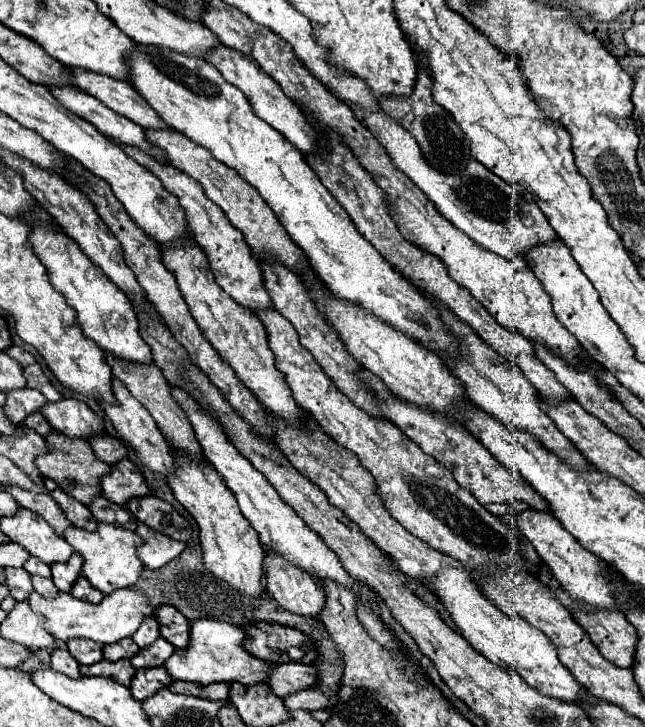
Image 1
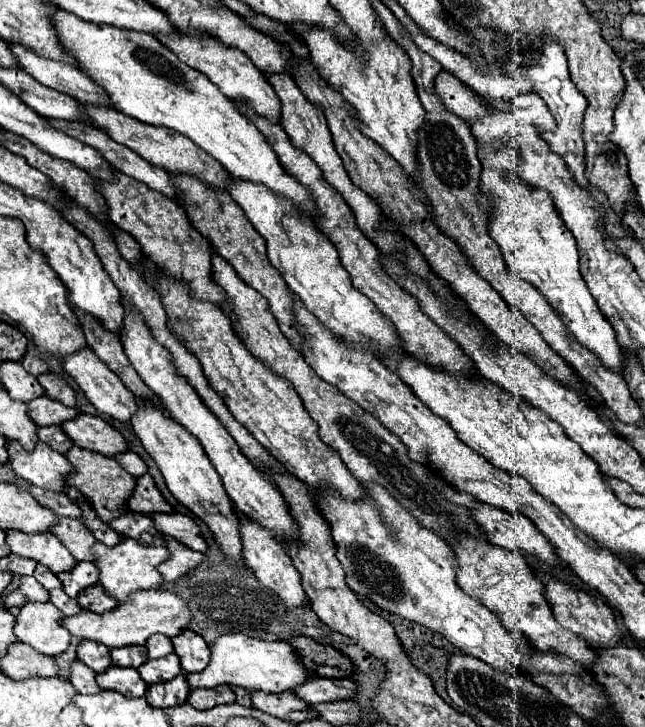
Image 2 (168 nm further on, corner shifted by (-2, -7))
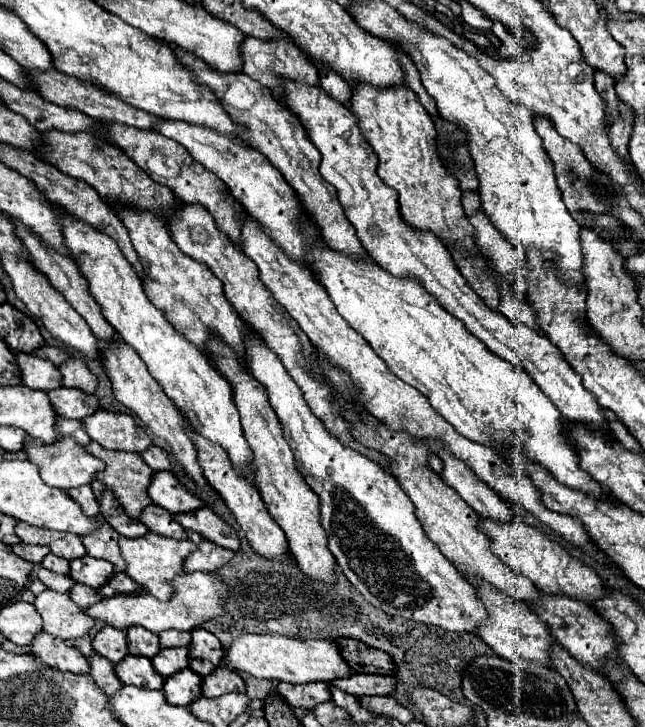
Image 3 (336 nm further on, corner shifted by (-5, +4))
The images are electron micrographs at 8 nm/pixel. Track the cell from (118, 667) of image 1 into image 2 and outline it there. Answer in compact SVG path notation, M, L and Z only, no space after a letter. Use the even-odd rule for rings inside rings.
M116 665L108 667L104 673L98 673L96 683L100 685L100 689L120 691L126 697L142 697L148 687L136 669L126 669Z

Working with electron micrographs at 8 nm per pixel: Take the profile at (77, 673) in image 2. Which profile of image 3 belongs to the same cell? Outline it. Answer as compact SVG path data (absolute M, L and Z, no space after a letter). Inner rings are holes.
M93 656L93 658L89 658L89 662L91 662L91 678L95 680L95 684L107 694L107 696L111 696L113 692L117 692L117 688L121 688L123 684L117 680L117 674L113 672L113 662L109 662L107 658L103 658L103 656Z

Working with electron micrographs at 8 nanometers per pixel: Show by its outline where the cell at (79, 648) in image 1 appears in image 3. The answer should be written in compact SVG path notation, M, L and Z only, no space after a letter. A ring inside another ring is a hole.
M105 626L101 632L97 632L97 636L93 640L93 648L101 656L105 656L113 664L117 664L121 658L125 658L129 654L127 632L121 632L119 628L113 628L113 626Z

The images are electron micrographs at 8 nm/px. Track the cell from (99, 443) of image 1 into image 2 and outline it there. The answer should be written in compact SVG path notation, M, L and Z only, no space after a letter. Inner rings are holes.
M134 451L118 453L114 459L116 459L116 461L118 461L130 475L134 475L134 477L140 477L140 475L146 473L146 463L144 463Z

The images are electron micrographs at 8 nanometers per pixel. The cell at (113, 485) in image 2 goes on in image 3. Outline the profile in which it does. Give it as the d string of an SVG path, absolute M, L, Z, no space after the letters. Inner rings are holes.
M91 442L91 454L107 464L105 472L97 474L97 480L105 482L115 492L121 508L129 516L139 518L139 514L153 504L147 488L155 470L141 460L141 454L103 450L97 442Z

